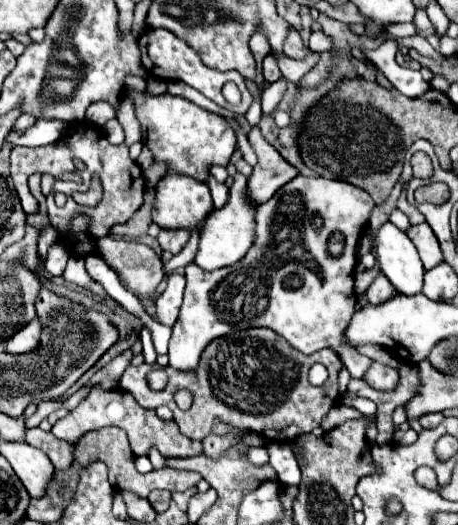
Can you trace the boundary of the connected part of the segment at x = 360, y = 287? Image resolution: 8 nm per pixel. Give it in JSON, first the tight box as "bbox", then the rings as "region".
{"bbox":[355,265,379,295],"region":[[[379,265],[373,267],[373,271],[369,271],[369,275],[355,275],[355,293],[357,295],[363,295],[367,291],[367,287],[371,285],[371,281],[379,275]]]}

